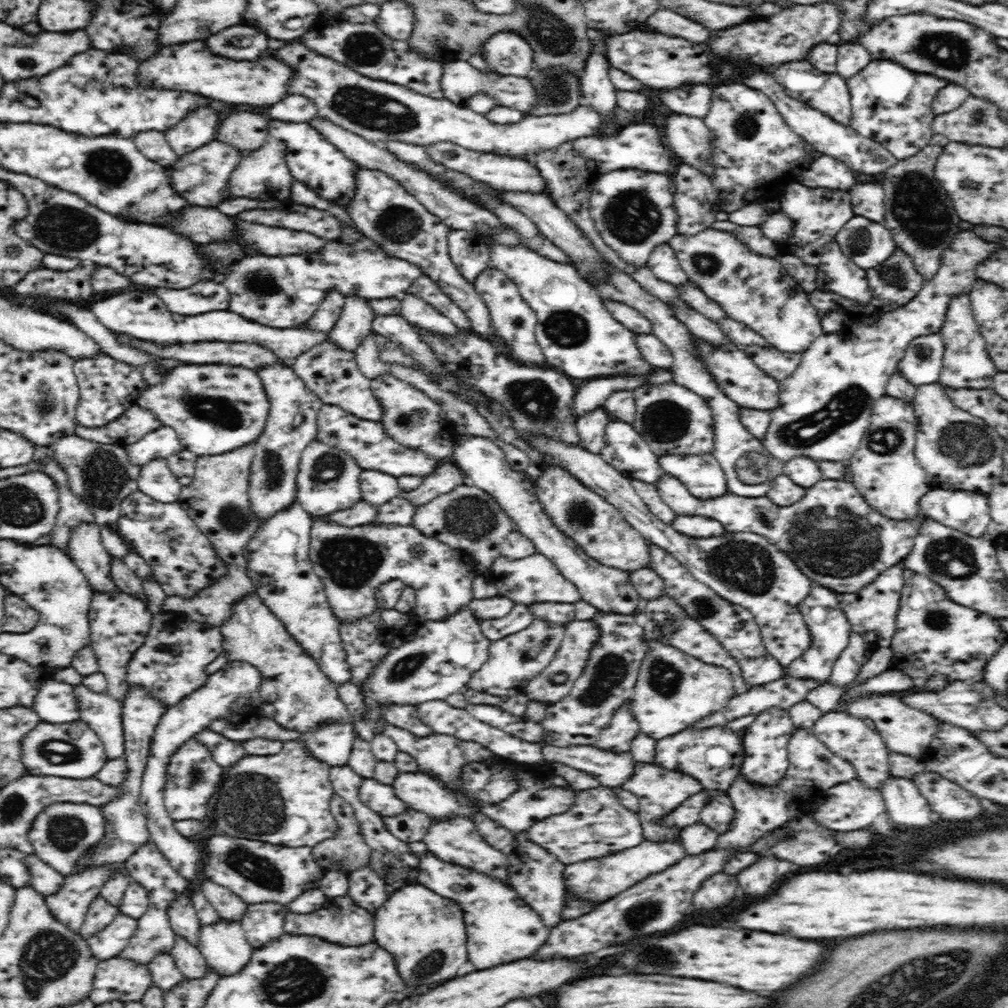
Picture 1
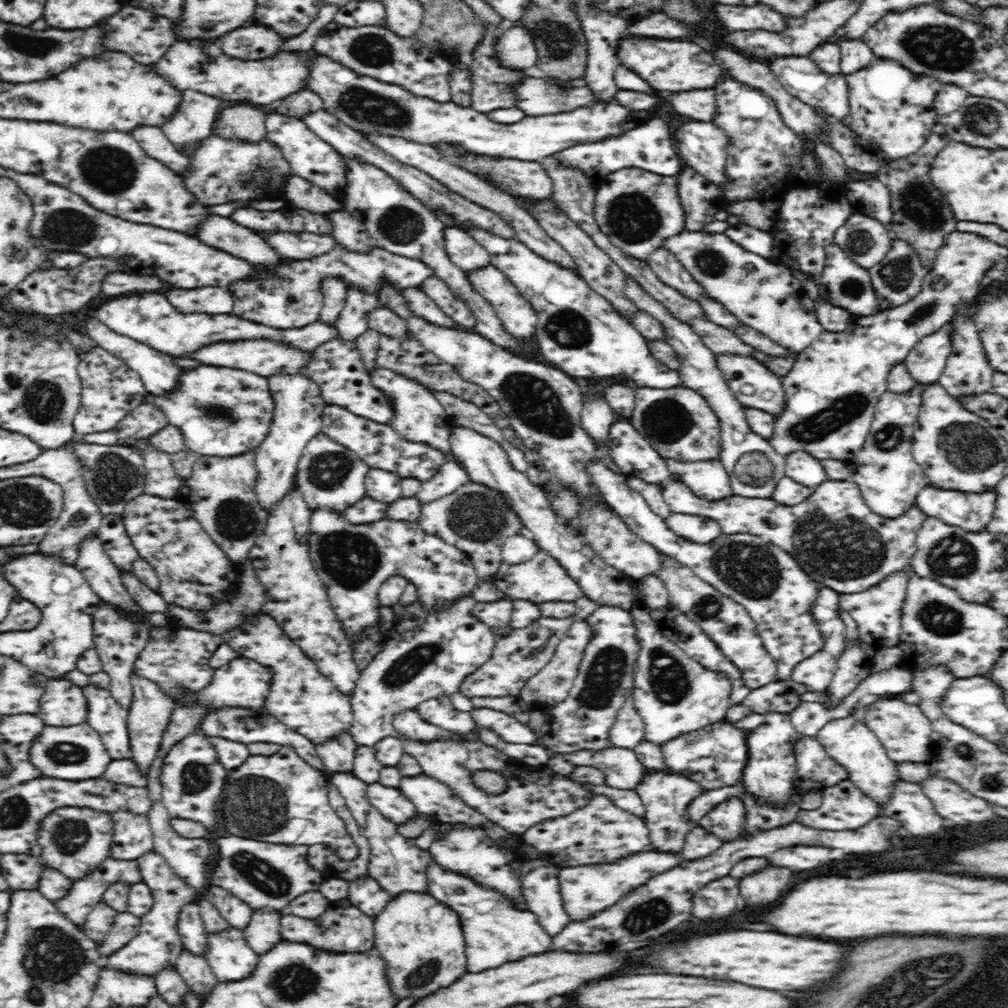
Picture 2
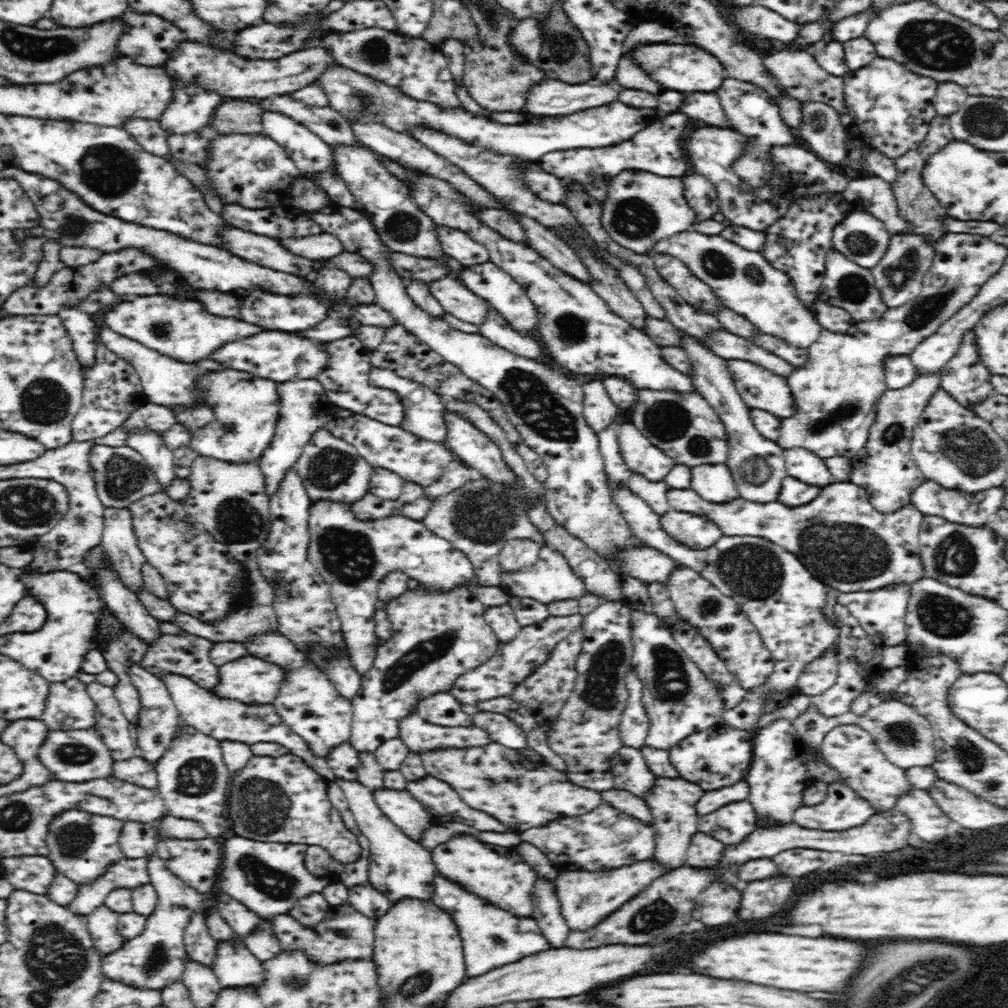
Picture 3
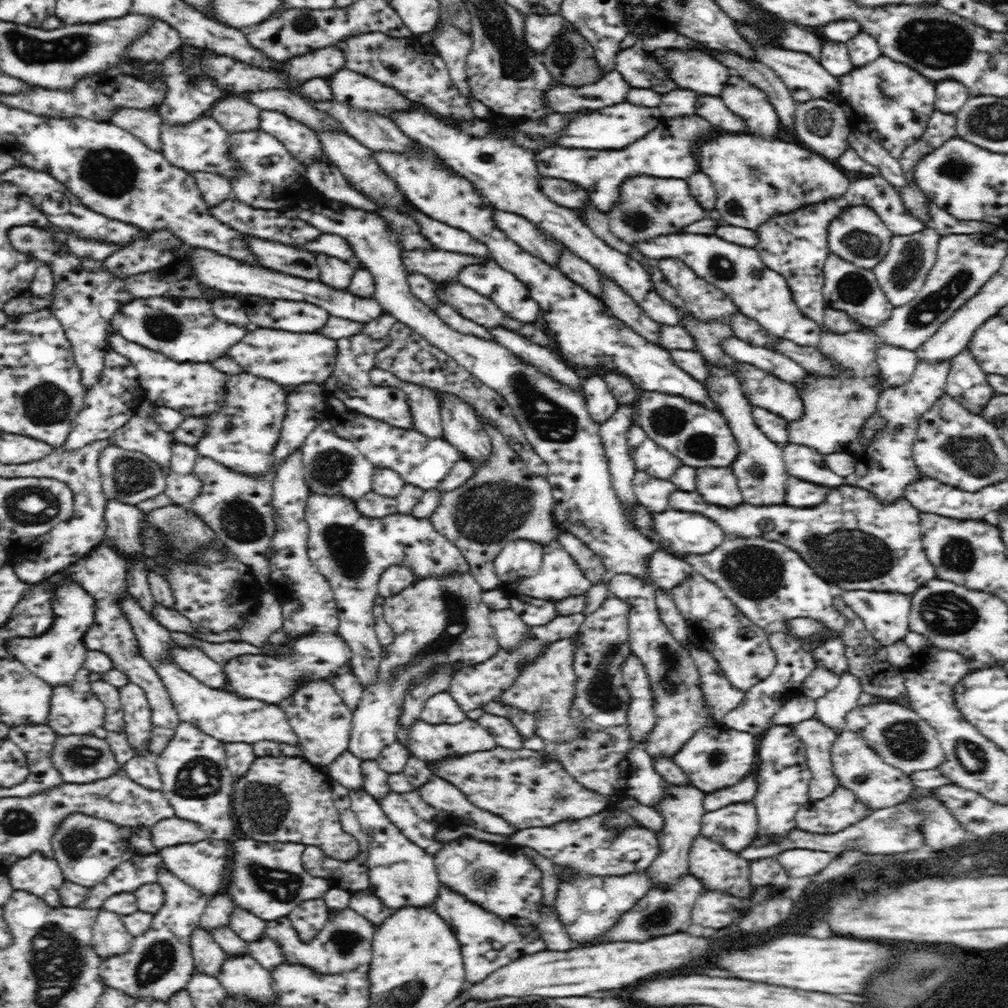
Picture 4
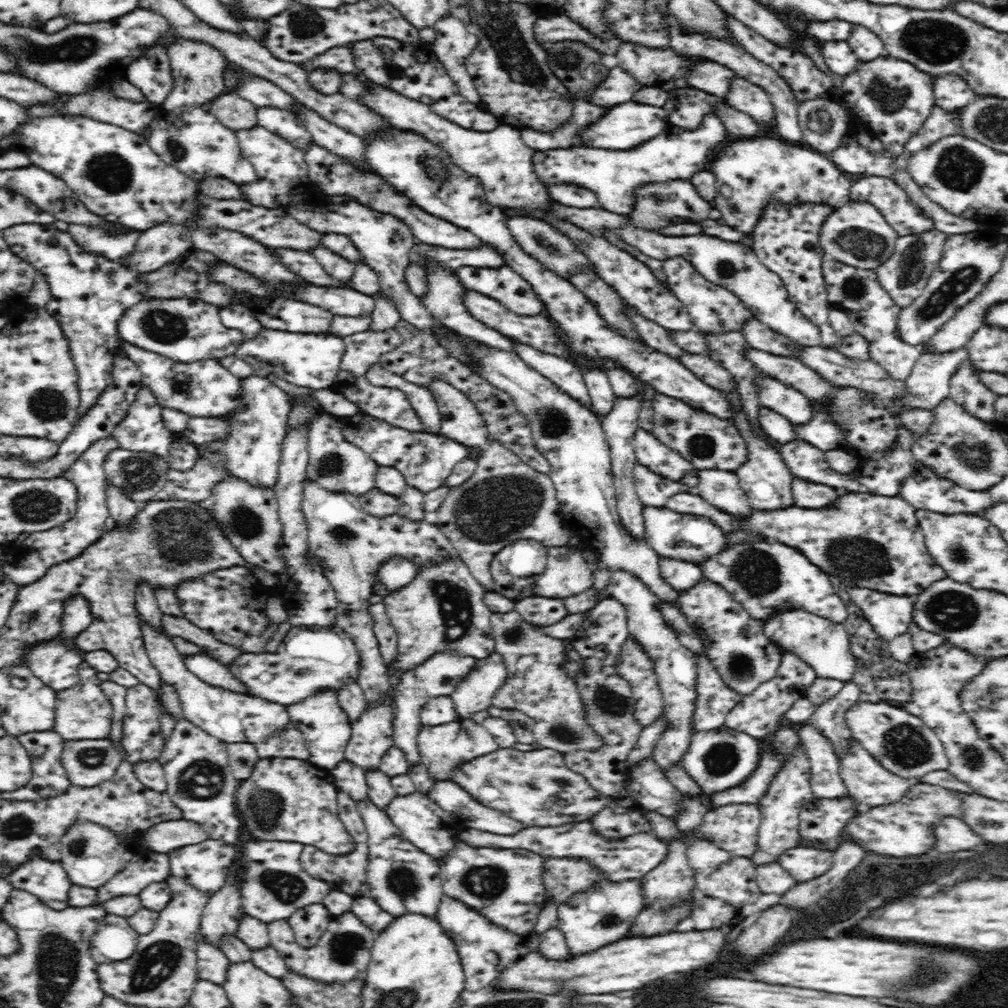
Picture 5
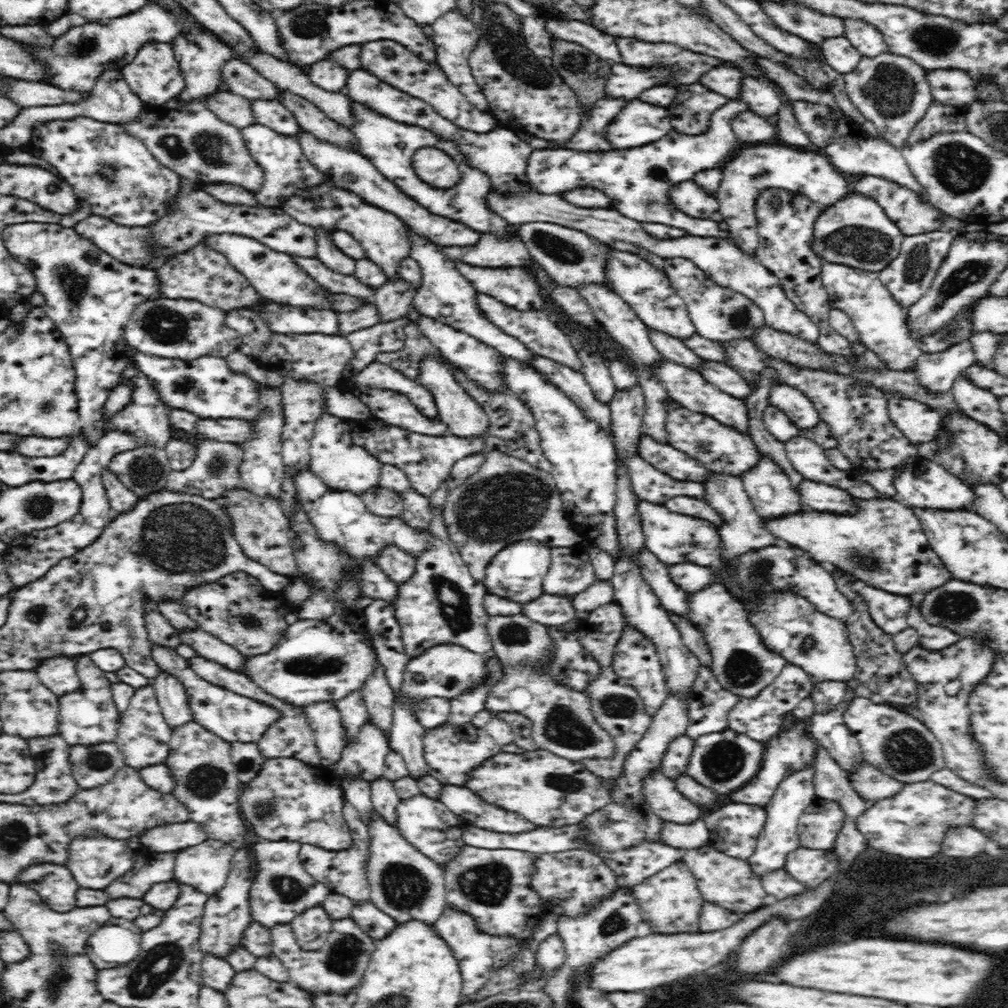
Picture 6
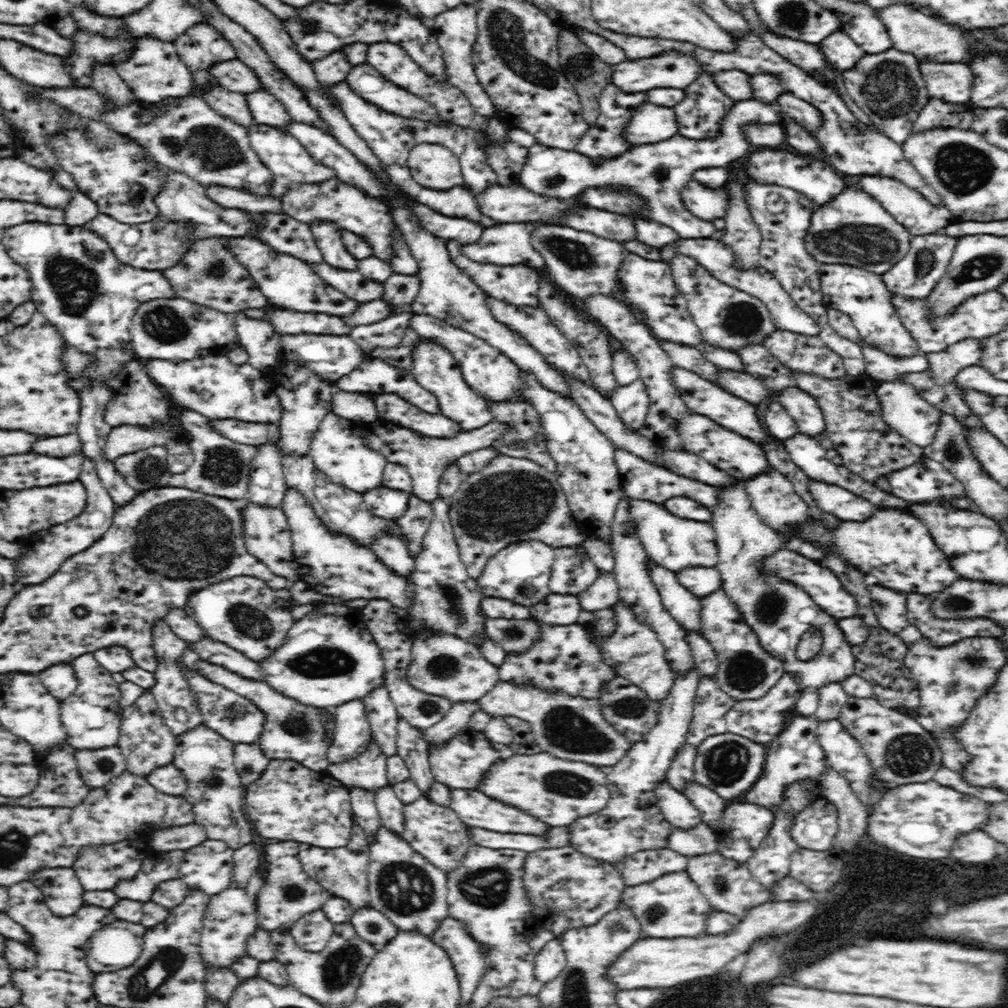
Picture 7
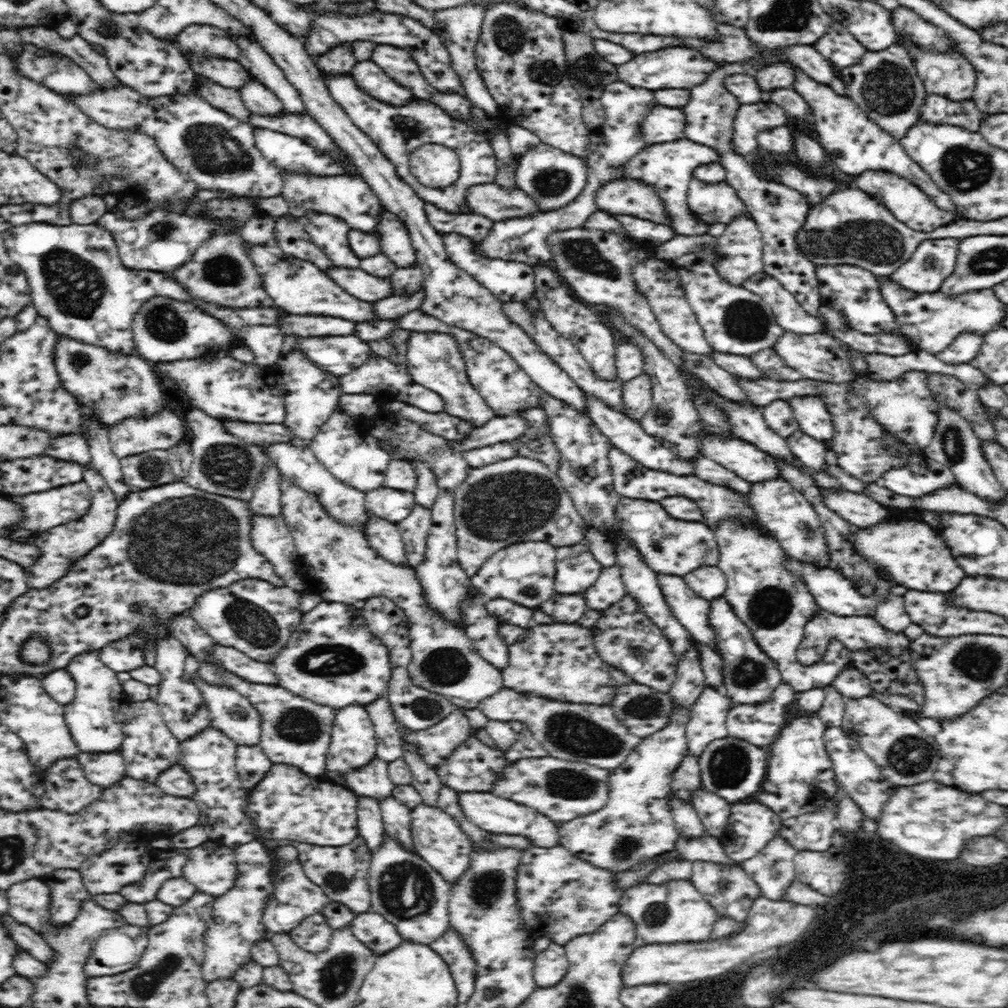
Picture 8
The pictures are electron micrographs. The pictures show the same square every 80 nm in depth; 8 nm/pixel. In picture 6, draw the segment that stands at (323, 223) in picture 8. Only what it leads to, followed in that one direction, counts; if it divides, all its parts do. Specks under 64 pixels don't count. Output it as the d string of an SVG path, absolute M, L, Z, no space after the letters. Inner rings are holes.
M316 228L316 256L320 262L323 262L330 270L344 276L350 276L355 273L355 259L346 256L331 239L332 232L323 228Z

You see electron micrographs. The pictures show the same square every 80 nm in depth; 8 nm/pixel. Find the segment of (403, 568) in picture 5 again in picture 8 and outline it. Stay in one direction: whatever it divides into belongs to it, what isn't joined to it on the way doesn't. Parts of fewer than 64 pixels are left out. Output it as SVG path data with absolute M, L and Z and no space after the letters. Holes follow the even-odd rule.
M366 510L366 515L369 520L363 533L369 546L382 559L396 566L407 566L405 547L398 526L372 514L369 510Z

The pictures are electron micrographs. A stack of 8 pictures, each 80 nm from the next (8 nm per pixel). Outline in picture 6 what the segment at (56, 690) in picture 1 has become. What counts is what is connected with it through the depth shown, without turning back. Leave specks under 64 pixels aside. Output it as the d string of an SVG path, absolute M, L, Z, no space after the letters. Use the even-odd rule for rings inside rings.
M87 655L76 657L75 662L80 684L78 689L62 696L60 700L60 736L72 746L114 743L121 723L120 712L117 711L111 693L112 683Z

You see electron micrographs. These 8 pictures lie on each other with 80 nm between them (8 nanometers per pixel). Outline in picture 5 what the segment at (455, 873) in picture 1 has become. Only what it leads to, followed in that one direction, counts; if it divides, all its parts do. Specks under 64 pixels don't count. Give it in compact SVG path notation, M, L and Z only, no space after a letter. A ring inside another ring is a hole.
M450 896L442 898L442 904L436 916L438 916L438 922L446 928L447 934L450 934L460 955L460 964L465 974L465 989L468 992L476 992L480 988L491 985L504 967L516 962L520 956L538 951L540 937L533 931L522 936L510 932L504 927L490 923L486 916L474 912L473 908Z

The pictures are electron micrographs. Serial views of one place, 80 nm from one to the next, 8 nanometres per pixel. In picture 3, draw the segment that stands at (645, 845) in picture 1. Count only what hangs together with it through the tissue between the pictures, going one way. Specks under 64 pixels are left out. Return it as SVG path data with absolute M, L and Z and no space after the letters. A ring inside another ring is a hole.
M654 858L610 870L559 871L554 882L555 891L568 927L574 931L589 931L589 928L596 927L611 912L633 899L642 889L648 888L653 880L664 873L662 864Z

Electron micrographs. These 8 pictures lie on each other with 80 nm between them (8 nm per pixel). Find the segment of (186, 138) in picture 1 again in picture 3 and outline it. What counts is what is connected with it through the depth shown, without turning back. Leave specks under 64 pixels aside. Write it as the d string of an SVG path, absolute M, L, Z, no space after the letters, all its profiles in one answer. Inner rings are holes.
M170 78L173 80L172 100L159 121L162 128L169 134L200 132L211 123L222 98L200 85L184 85Z

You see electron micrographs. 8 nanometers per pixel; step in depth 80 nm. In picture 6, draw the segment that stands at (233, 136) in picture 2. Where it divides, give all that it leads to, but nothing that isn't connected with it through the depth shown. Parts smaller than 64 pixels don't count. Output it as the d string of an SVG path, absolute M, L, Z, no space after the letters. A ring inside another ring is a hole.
M230 91L210 94L205 100L207 108L218 119L236 128L246 128L256 124L252 104L249 98Z

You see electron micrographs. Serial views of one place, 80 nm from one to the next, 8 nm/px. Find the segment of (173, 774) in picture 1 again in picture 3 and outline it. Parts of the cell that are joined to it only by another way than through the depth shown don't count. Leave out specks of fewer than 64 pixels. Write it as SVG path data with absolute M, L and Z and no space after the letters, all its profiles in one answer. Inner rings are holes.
M184 724L177 730L170 748L154 763L158 779L157 789L167 804L169 814L176 818L196 820L202 824L202 828L206 828L208 836L212 838L228 830L228 820L224 818L226 806L218 802L226 800L224 790L228 790L228 780L232 772L228 772L222 760L219 740Z

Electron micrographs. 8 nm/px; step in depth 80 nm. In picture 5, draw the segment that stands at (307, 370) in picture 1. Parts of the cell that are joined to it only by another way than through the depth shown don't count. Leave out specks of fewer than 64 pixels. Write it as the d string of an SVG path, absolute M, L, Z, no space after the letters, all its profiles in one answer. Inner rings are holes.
M396 328L384 332L362 331L344 337L345 351L341 358L340 372L329 389L341 394L359 408L360 412L368 416L373 416L378 420L383 420L392 426L410 430L412 432L425 432L423 422L414 412L408 396L405 392L397 388L386 388L383 386L372 385L366 378L366 371L379 362L381 354L390 352L400 346L402 337Z

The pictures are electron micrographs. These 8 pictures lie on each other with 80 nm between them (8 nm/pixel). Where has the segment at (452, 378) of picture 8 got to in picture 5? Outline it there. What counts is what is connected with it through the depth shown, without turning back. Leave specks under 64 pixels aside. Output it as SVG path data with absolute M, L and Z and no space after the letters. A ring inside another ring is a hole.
M443 378L428 382L441 413L439 434L473 448L474 456L487 448L487 422L476 405L464 392L460 392Z

